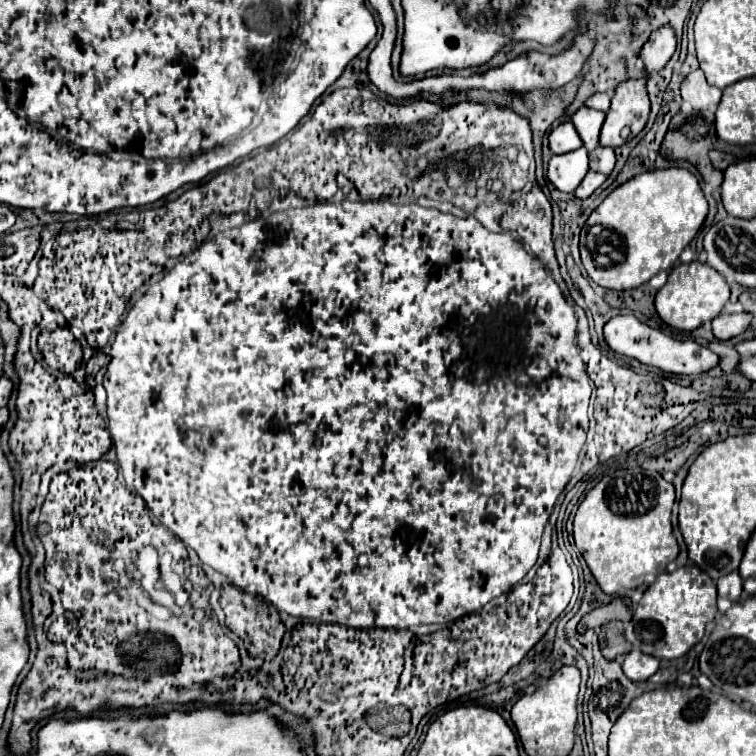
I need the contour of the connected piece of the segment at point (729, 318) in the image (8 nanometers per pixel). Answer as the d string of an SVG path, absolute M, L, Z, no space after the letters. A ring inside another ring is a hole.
M721 312L715 320L713 320L713 334L717 340L731 340L739 334L743 334L749 324L751 324L751 314L747 312L739 312L739 314L729 314L729 312Z

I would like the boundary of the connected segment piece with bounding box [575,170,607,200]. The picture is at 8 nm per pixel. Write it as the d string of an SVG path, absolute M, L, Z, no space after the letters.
M587 172L587 176L583 178L583 182L579 184L579 188L575 190L575 196L577 198L581 198L581 200L585 200L585 198L589 198L603 182L605 182L605 174L601 174L601 172Z

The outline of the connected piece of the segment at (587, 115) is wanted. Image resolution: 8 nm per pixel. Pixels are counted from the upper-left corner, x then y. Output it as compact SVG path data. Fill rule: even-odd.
M581 106L573 116L571 116L571 122L575 124L581 140L583 140L583 146L587 150L593 150L599 146L599 132L601 132L601 126L603 126L603 120L605 120L605 112L599 112L599 110L591 110L587 106Z

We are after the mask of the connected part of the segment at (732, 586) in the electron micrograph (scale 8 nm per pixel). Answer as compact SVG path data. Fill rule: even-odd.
M731 572L731 576L723 576L717 580L717 590L719 590L719 596L725 596L725 598L737 602L741 596L741 590L743 590L743 580L737 572Z

